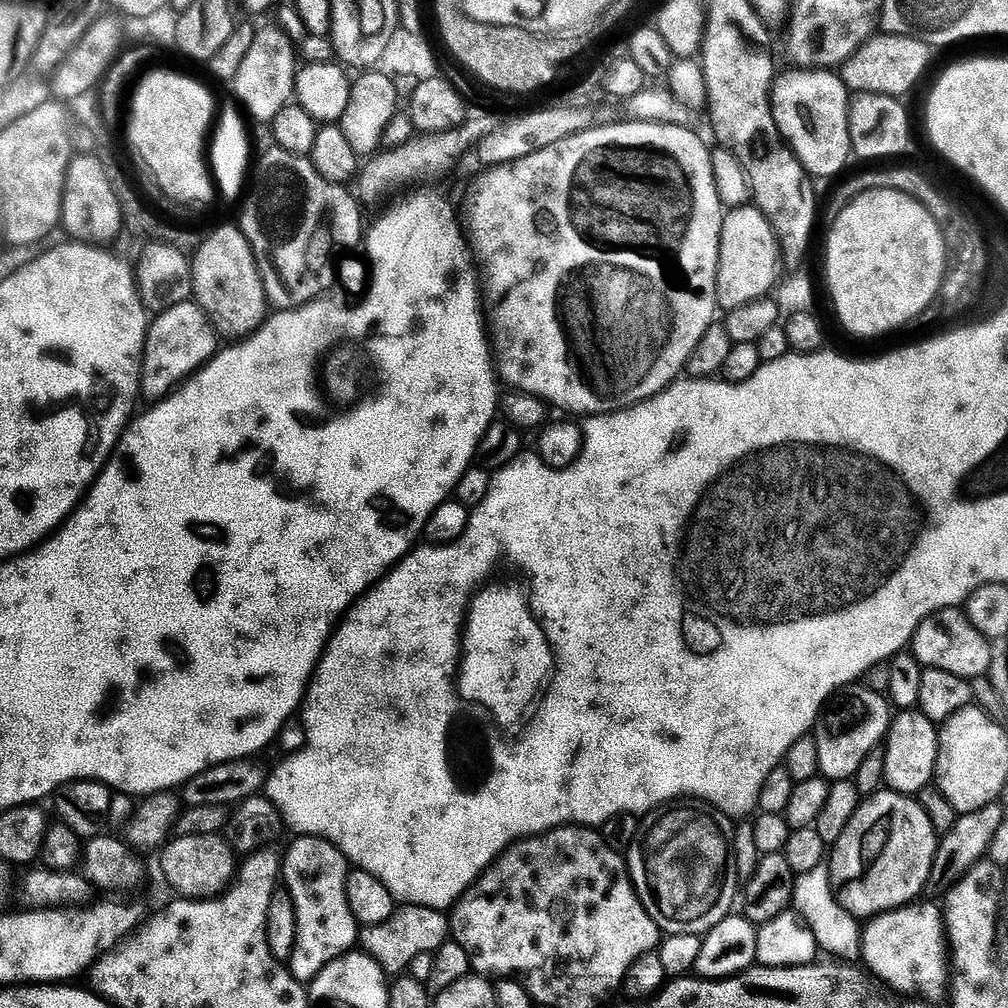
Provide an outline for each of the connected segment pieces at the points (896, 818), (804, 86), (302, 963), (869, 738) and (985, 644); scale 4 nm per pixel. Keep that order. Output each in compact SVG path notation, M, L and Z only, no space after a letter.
M891 790L873 793L861 803L842 838L830 848L826 865L837 902L857 918L911 905L934 876L937 847L936 831L919 799Z
M790 70L789 73L777 75L772 86L772 113L774 114L774 122L778 126L780 136L785 144L792 149L792 153L800 160L800 165L803 166L805 173L809 177L812 176L836 176L848 164L848 156L853 155L852 143L850 142L850 122L848 121L848 106L850 103L850 93L843 80L839 75L832 70Z
M296 836L288 853L282 856L282 884L294 902L298 918L298 942L290 961L292 977L311 982L330 962L353 951L358 944L358 925L346 902L348 859L328 840L320 836Z
M867 686L849 687L829 700L814 729L820 776L829 782L853 779L862 762L883 745L893 719L894 708L887 695Z
M959 607L944 608L941 612L935 612L932 616L926 617L918 626L916 633L912 635L910 651L924 668L946 670L946 674L958 674L963 680L969 682L978 676L987 676L988 667L992 661L992 644L968 621L967 611Z

